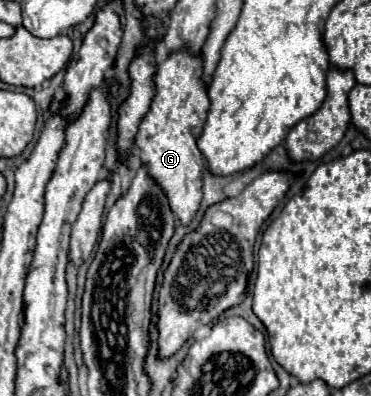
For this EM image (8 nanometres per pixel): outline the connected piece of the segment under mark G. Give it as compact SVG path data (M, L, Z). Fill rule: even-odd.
M172 53L158 65L156 71L156 95L150 111L140 123L136 145L140 149L142 165L148 169L148 177L160 185L168 197L168 205L180 225L190 225L200 201L202 201L202 173L206 169L204 155L198 149L198 137L202 133L206 113L210 107L208 91L200 79L200 57L188 53Z

